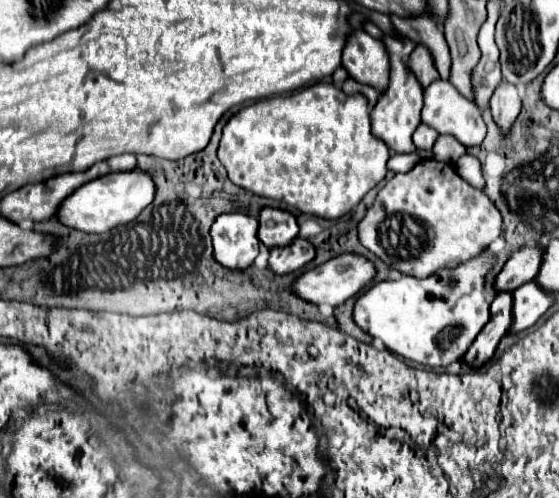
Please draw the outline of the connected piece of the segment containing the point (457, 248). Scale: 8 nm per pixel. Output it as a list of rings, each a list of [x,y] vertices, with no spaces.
[[[434,158],[420,160],[408,174],[396,174],[376,196],[358,224],[364,248],[390,268],[428,278],[438,268],[456,268],[478,256],[502,232],[502,216],[482,190],[464,182],[456,170]]]

